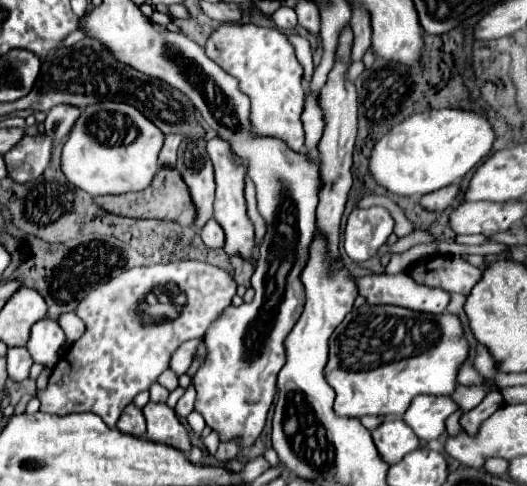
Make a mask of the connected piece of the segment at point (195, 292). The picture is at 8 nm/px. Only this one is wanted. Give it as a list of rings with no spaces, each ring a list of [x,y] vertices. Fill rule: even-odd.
[[[195,259],[135,267],[93,289],[77,307],[77,315],[85,321],[87,331],[57,363],[47,389],[37,391],[41,411],[51,415],[91,411],[109,427],[115,427],[119,415],[133,397],[147,391],[149,385],[157,383],[157,377],[169,369],[169,357],[177,351],[177,347],[207,333],[209,325],[213,325],[213,321],[217,321],[217,317],[221,317],[221,313],[231,305],[235,291],[237,283],[225,269]],[[169,283],[175,283],[185,295],[185,305],[173,319],[145,323],[137,313],[139,303],[143,303],[157,287],[165,287]]]

